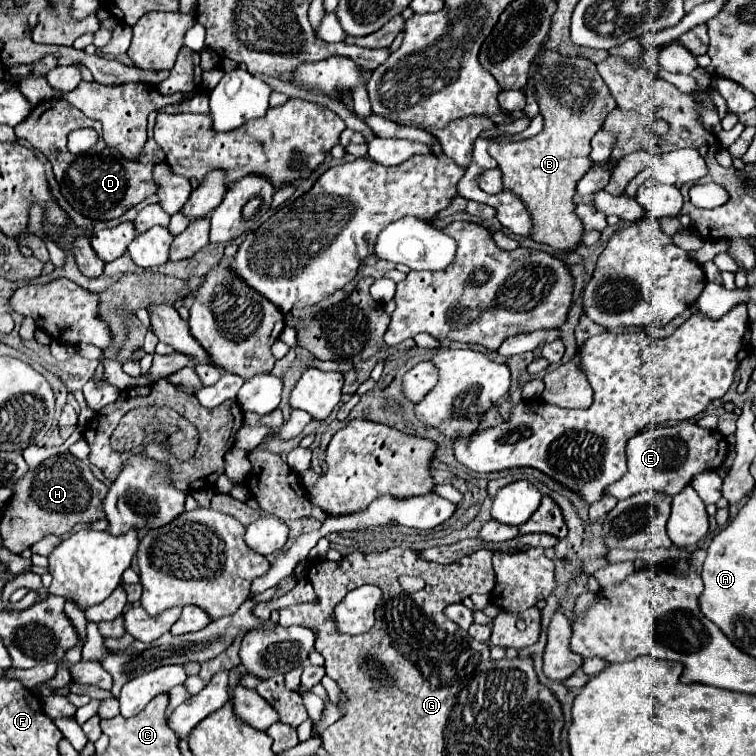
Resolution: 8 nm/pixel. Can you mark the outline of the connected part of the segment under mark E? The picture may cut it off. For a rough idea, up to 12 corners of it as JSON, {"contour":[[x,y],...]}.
{"contour":[[693,421],[641,431],[607,487],[677,495],[717,471],[727,439]]}

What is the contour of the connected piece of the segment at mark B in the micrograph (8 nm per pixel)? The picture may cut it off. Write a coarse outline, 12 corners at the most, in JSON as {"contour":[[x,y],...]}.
{"contour":[[547,51],[543,131],[493,143],[533,239],[577,249],[575,185],[617,103],[597,67]]}

